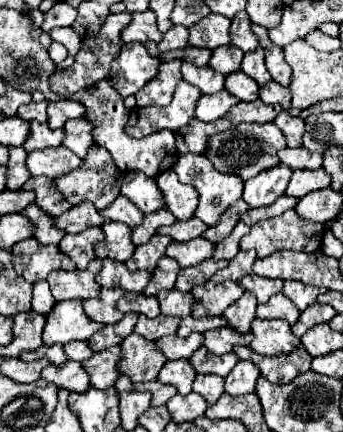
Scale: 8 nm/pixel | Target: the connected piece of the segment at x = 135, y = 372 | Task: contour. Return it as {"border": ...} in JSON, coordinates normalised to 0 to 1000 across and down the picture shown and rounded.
{"border":[[[399,771],[364,780],[359,836],[347,836],[347,859],[370,868],[388,887],[423,887],[458,877],[487,826],[469,817],[452,789],[434,789]]]}

